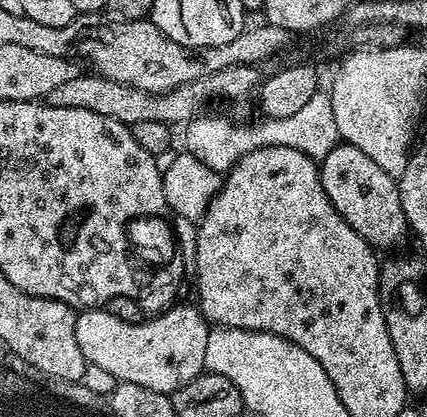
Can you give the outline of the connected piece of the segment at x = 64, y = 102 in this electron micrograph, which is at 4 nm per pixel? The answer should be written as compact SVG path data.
M254 64L245 66L229 66L229 70L219 70L217 74L209 74L209 78L201 78L197 82L189 82L177 86L168 92L146 92L133 86L125 86L121 82L113 82L98 74L81 74L77 78L69 78L69 82L61 82L54 90L49 90L46 103L51 103L55 110L93 110L93 114L106 116L108 121L128 126L137 122L161 122L168 126L186 125L200 113L210 100L239 100L261 84L260 69Z

